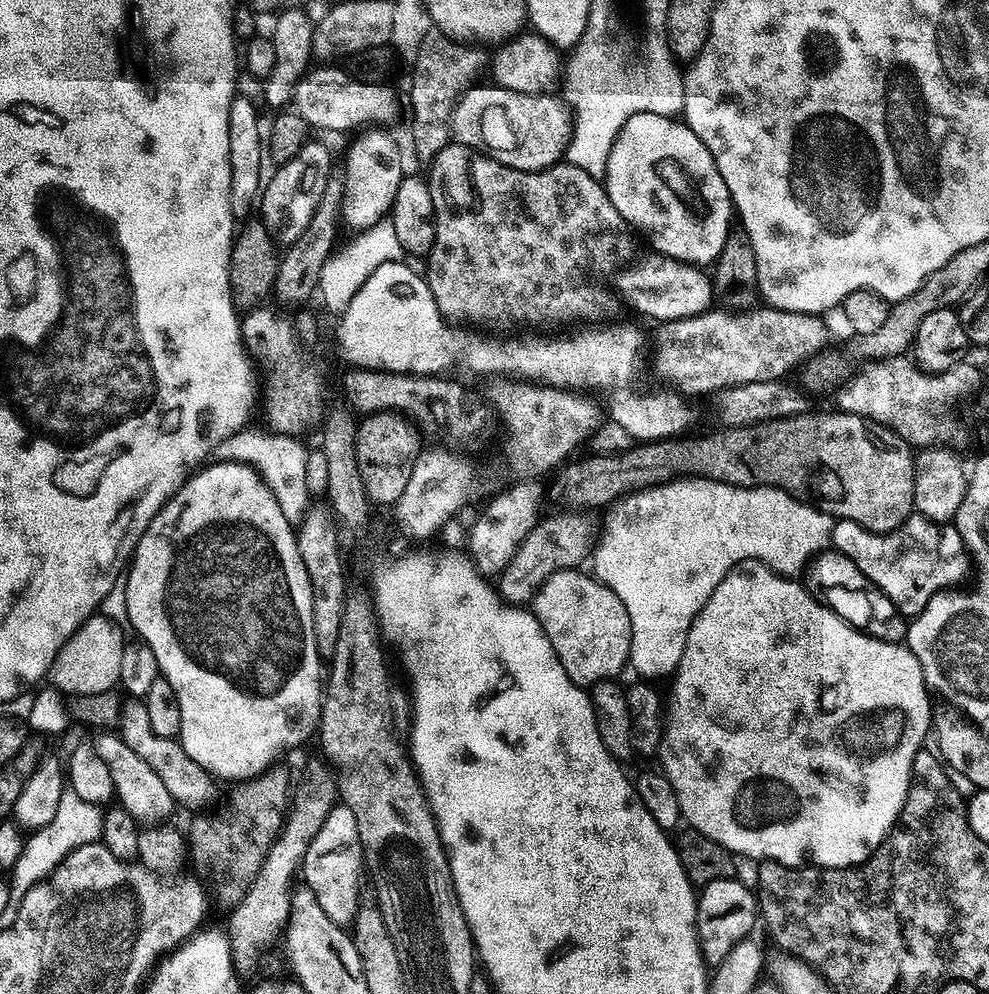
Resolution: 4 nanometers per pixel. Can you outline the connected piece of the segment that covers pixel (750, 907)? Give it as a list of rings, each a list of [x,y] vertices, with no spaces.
[[[733,878],[710,882],[699,889],[696,902],[696,937],[705,965],[720,964],[734,950],[734,946],[738,946],[738,942],[753,935],[752,927],[758,924],[758,896],[749,888],[740,878]]]

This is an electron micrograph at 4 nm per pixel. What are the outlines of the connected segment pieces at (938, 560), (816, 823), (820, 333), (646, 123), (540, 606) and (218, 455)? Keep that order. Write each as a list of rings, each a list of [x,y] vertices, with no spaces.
[[[919,514],[909,516],[894,531],[883,533],[867,531],[856,522],[850,522],[849,520],[836,520],[832,527],[831,545],[835,551],[845,554],[846,557],[850,558],[850,560],[854,562],[856,566],[858,566],[858,570],[861,570],[862,574],[866,574],[868,580],[871,581],[873,585],[880,588],[886,594],[886,598],[890,598],[890,602],[894,602],[894,606],[900,612],[900,615],[905,618],[913,618],[919,615],[920,611],[922,611],[926,604],[930,602],[930,598],[933,598],[934,594],[938,593],[939,591],[944,590],[947,582],[954,580],[954,578],[958,578],[958,576],[960,576],[960,572],[970,570],[970,558],[966,545],[956,530],[955,525],[939,525],[935,521],[928,520]]]
[[[744,560],[741,564],[735,564],[729,572],[722,578],[722,582],[718,582],[718,586],[714,586],[714,594],[710,594],[710,598],[706,602],[706,606],[702,606],[702,610],[694,618],[694,622],[690,626],[690,630],[686,634],[686,646],[682,650],[680,664],[674,671],[674,679],[672,684],[670,698],[666,700],[666,709],[664,712],[664,721],[662,724],[660,751],[658,753],[658,761],[660,760],[660,768],[664,776],[670,782],[677,795],[678,806],[681,819],[693,831],[706,835],[711,841],[718,842],[719,845],[731,852],[732,855],[754,859],[759,862],[763,859],[774,860],[779,864],[788,867],[813,866],[821,868],[851,868],[859,867],[873,855],[877,846],[882,843],[895,824],[899,821],[900,812],[904,809],[905,800],[908,797],[909,786],[912,778],[912,768],[914,758],[925,747],[924,735],[929,735],[932,727],[932,709],[933,701],[928,701],[930,689],[926,683],[926,671],[918,662],[918,658],[914,656],[911,650],[903,643],[891,644],[885,640],[879,640],[873,636],[868,636],[864,632],[860,632],[853,624],[847,624],[837,612],[833,612],[827,604],[821,602],[803,583],[799,584],[799,579],[789,578],[773,572],[767,564],[761,560]]]
[[[759,307],[736,310],[740,312],[709,310],[696,316],[663,321],[657,327],[660,329],[656,332],[656,349],[652,352],[652,368],[657,378],[677,388],[672,389],[677,393],[685,392],[680,393],[685,397],[707,397],[730,386],[780,380],[795,364],[795,368],[803,365],[824,348],[828,328],[819,315]]]
[[[660,112],[631,117],[626,125],[626,136],[627,132],[628,148],[613,146],[610,149],[602,177],[610,202],[614,202],[614,210],[618,210],[624,221],[635,231],[637,228],[662,255],[683,260],[685,264],[711,265],[720,257],[728,230],[733,225],[734,205],[710,150],[706,150],[702,138],[698,138],[687,124]]]
[[[607,588],[605,592],[543,592],[536,590],[530,601],[530,611],[542,626],[546,638],[550,638],[550,646],[554,646],[554,654],[558,654],[558,662],[566,670],[566,674],[581,686],[593,686],[601,680],[612,680],[629,663],[631,654],[630,614],[626,614],[626,606],[622,604],[618,594]]]
[[[249,430],[238,431],[226,438],[226,441],[220,442],[212,451],[211,459],[215,463],[247,464],[256,470],[265,486],[271,490],[272,496],[279,502],[279,509],[282,510],[288,524],[293,528],[299,527],[307,515],[306,506],[310,499],[306,486],[306,462],[309,451],[305,450],[303,444],[293,435]]]

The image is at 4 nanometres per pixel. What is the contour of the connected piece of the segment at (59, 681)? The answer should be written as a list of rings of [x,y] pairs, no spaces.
[[[102,612],[93,613],[73,629],[63,642],[62,650],[56,652],[55,660],[49,665],[49,681],[58,692],[73,695],[94,695],[114,690],[120,681],[122,670],[122,654],[126,643],[126,637],[121,628],[110,618],[102,615]]]

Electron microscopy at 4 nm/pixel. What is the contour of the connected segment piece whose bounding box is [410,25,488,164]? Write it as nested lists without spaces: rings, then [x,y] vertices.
[[[433,25],[422,40],[417,58],[412,63],[410,102],[412,104],[412,127],[410,133],[422,164],[430,164],[451,139],[451,119],[457,101],[488,66],[488,56],[476,46],[451,40]]]

